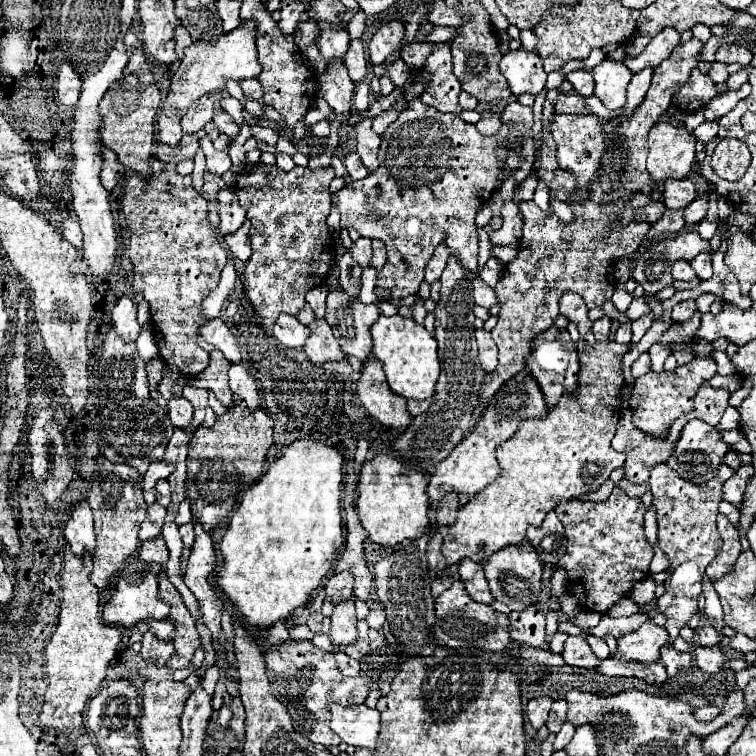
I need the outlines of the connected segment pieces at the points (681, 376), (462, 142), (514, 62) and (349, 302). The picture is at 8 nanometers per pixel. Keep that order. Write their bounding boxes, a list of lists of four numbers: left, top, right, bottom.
[[629,356,717,438],[337,100,523,298],[501,48,547,96],[325,290,379,360]]

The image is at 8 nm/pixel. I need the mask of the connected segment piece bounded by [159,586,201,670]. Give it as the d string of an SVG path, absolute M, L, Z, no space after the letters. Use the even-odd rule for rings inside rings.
M159 586L159 596L161 596L161 600L165 600L169 604L169 608L171 608L169 620L177 628L177 634L173 638L175 656L167 662L169 668L177 670L177 668L189 666L193 652L201 646L199 632L197 632L197 626L195 626L195 618L189 614L179 592L173 586Z

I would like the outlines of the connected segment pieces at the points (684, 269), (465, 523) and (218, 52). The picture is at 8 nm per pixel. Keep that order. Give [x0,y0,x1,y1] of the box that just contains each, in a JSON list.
[[673,260,695,280],[441,338,629,564],[157,22,261,146]]

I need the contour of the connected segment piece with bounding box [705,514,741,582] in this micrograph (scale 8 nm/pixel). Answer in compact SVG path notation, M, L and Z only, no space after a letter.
M723 514L717 516L717 528L719 528L721 538L723 538L723 548L721 548L719 556L705 570L705 576L711 582L715 582L715 578L723 578L723 574L727 574L727 572L731 572L739 554L741 554L739 534L727 516L723 516Z

